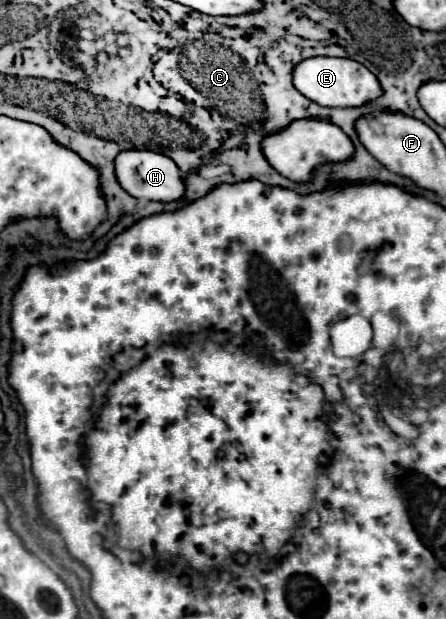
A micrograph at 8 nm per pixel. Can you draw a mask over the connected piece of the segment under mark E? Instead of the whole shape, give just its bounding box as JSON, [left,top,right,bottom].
[292,56,382,108]

